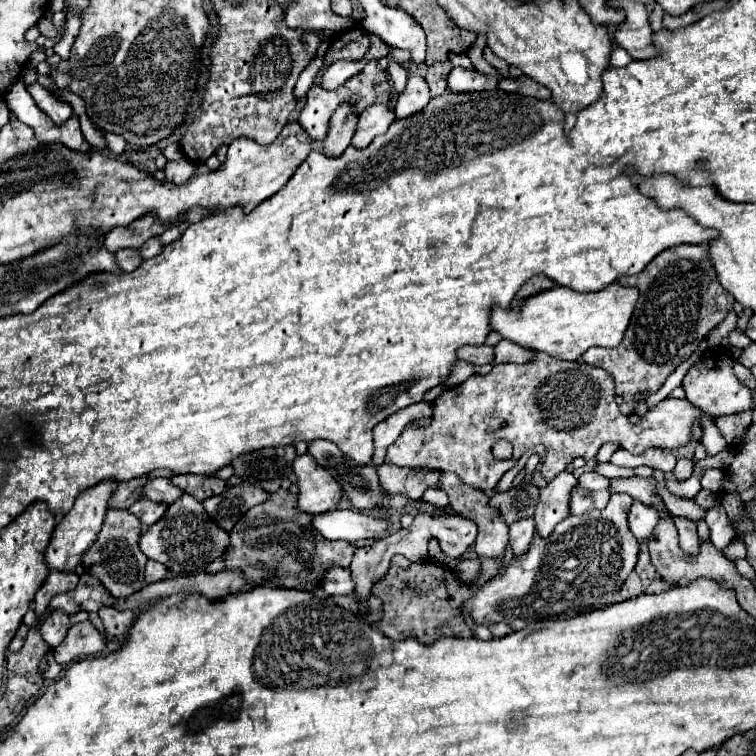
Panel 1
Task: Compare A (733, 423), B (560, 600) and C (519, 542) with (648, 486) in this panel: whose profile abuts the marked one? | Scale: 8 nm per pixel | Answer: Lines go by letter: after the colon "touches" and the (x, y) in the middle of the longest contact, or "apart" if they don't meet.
A: apart
B: touches (623, 492)
C: apart

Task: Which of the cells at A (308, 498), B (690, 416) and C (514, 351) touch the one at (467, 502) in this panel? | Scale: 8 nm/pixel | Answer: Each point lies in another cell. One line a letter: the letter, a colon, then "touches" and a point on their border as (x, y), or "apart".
A: apart
B: touches (463, 481)
C: apart

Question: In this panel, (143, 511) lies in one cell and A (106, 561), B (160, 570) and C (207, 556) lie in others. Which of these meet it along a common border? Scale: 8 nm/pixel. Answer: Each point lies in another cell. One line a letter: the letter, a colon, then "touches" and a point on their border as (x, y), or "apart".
A: touches (137, 517)
B: apart
C: touches (158, 519)

